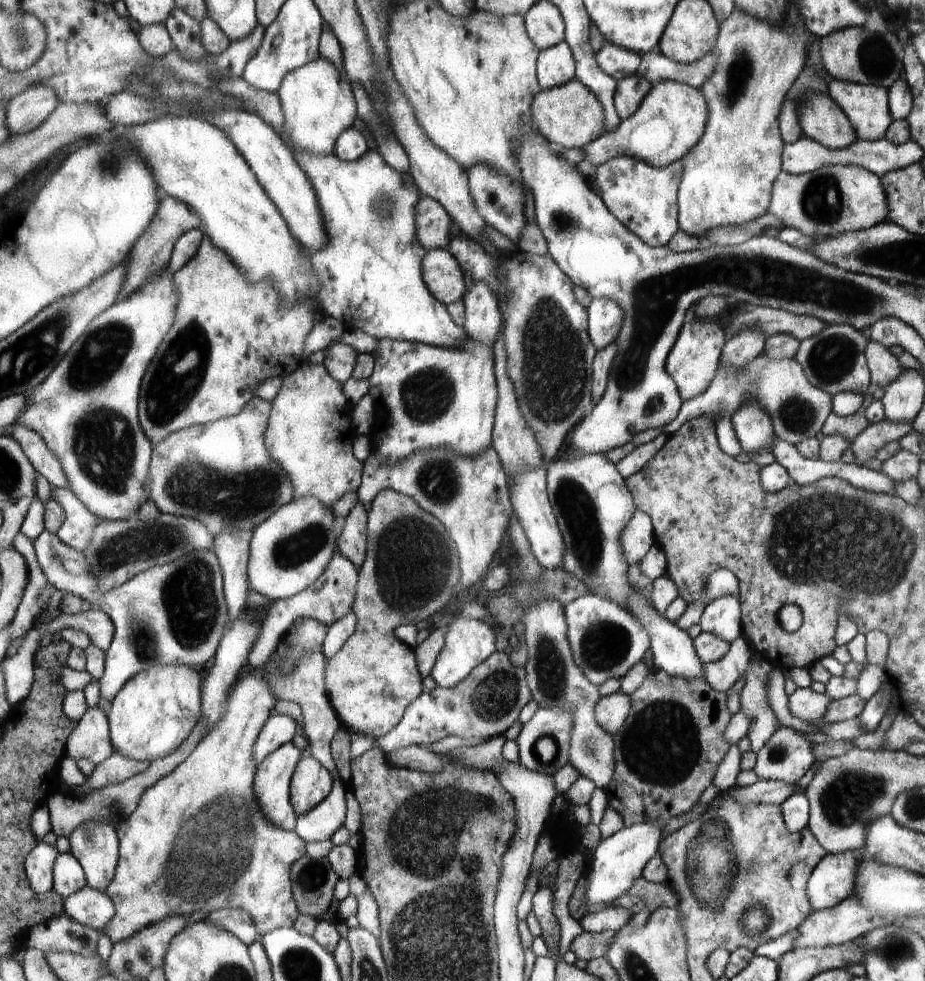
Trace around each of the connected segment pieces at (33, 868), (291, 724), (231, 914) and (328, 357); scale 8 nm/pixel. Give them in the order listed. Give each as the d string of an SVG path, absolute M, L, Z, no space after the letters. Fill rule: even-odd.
M45 840L36 845L26 861L31 885L40 893L46 894L56 888L55 866L59 860L58 847Z
M272 715L263 726L262 732L254 746L254 760L259 764L284 743L291 742L292 737L300 732L299 724L290 715Z
M218 908L212 911L204 921L210 921L216 926L234 933L242 942L247 943L249 948L254 941L260 940L255 922L242 909Z
M335 343L324 352L323 365L336 382L345 383L355 372L359 353L350 345Z

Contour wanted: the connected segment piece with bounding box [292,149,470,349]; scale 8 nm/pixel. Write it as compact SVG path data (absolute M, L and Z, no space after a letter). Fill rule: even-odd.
M368 149L366 154L359 159L353 161L344 161L338 158L334 153L327 155L319 155L314 153L307 153L306 151L292 150L298 164L306 172L307 177L314 184L314 190L318 194L318 204L322 208L322 218L326 222L328 234L328 246L324 249L309 251L314 262L316 274L318 274L319 282L322 283L322 294L320 294L319 302L322 304L328 316L339 320L345 324L345 328L351 330L362 330L370 336L374 336L379 340L392 339L393 341L412 341L424 343L435 347L448 347L459 349L460 345L467 345L468 336L466 330L460 325L457 325L451 317L450 312L444 303L441 303L430 291L430 288L423 281L423 258L426 257L428 250L419 241L418 230L416 226L415 206L419 204L419 194L417 186L413 183L411 178L408 178L409 171L398 171L388 165L382 155L374 149Z

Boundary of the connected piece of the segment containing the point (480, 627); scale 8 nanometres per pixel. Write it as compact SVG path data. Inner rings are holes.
M456 615L447 628L442 650L430 675L439 687L454 688L470 676L472 670L496 650L496 636L488 623L485 623L482 619Z

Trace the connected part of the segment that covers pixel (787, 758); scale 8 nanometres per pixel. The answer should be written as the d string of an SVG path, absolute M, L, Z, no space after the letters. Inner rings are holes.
M780 727L757 752L753 770L759 779L793 785L799 782L814 761L813 742L792 727Z

